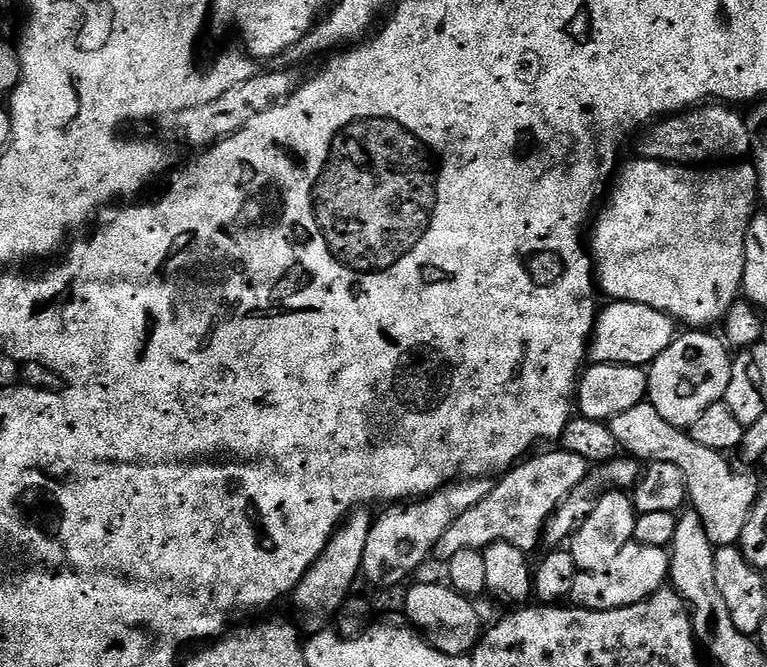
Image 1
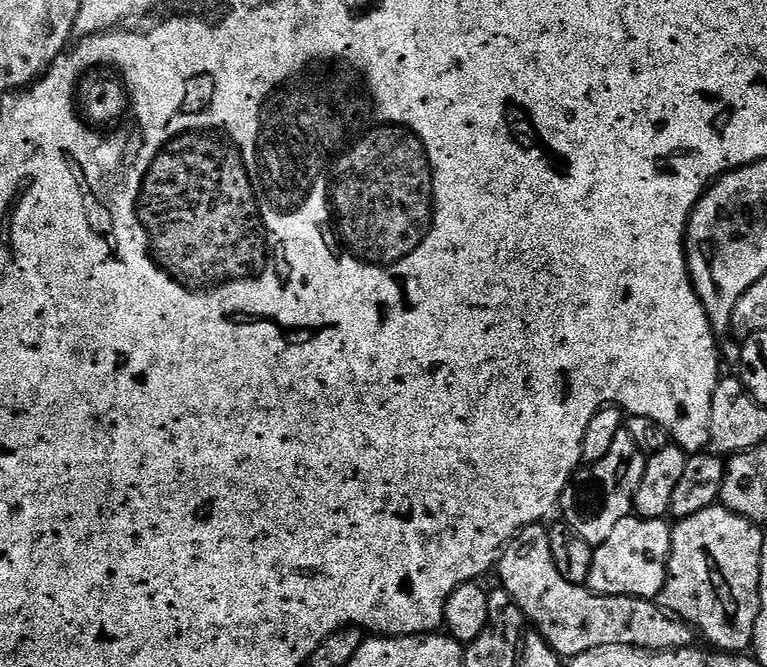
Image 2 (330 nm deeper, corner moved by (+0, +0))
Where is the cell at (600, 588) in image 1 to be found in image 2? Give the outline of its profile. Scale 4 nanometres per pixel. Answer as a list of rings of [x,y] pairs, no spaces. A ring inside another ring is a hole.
[[[635,514],[618,522],[610,538],[595,545],[586,579],[588,591],[596,592],[599,596],[633,596],[639,600],[655,601],[664,589],[664,579],[668,577],[668,556],[672,553],[672,528],[668,523],[667,519],[642,520]]]

